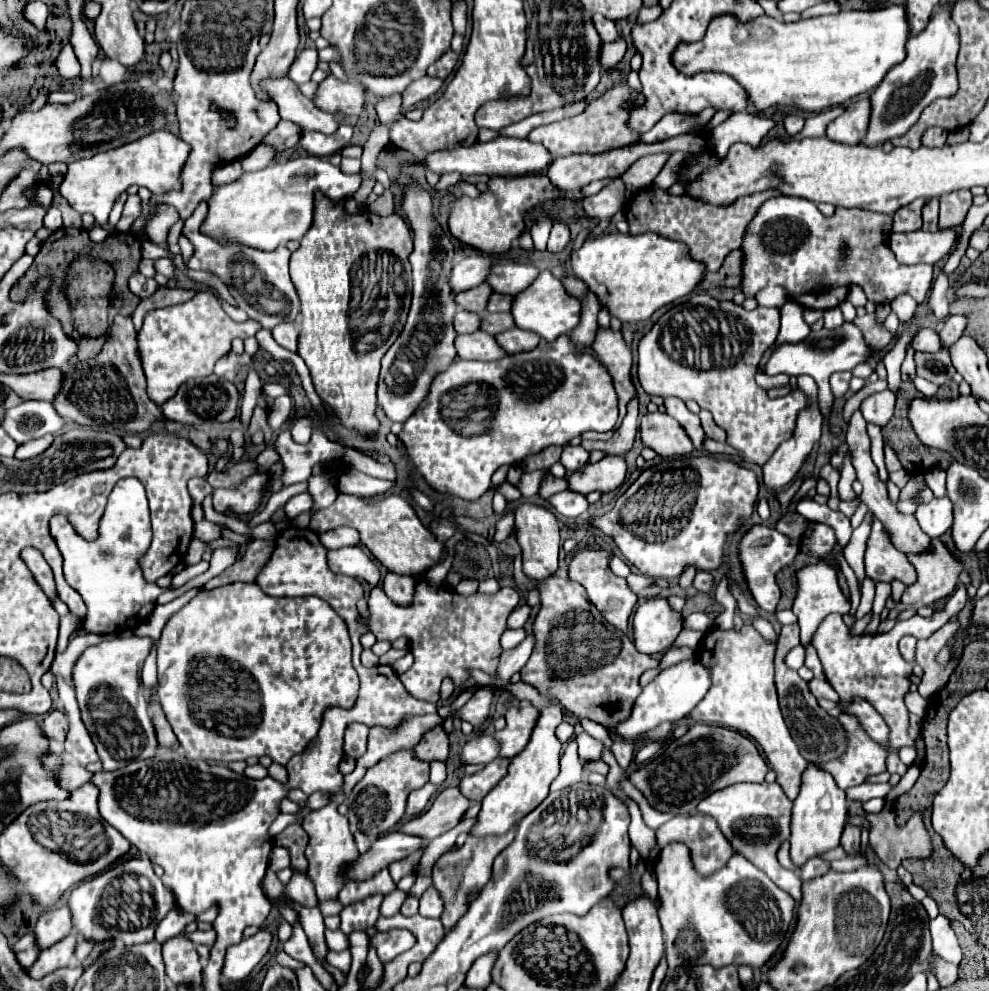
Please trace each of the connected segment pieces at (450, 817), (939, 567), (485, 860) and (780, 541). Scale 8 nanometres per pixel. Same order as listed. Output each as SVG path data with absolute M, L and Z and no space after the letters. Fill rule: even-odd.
M458 787L444 789L434 799L434 805L426 813L400 825L400 831L422 837L424 841L430 841L430 839L450 831L452 827L456 827L460 823L462 815L470 809L470 805L472 805L472 801L468 797L464 797Z
M940 539L930 541L930 551L922 555L906 555L916 567L918 579L902 593L902 603L932 605L938 599L952 595L958 583L958 575L964 571L964 565L948 551Z
M516 827L510 829L504 835L498 837L484 837L484 839L476 839L476 837L468 837L466 843L458 849L458 851L448 851L444 853L432 867L432 879L434 879L434 887L440 891L442 899L444 899L444 913L442 913L442 923L446 927L446 931L450 931L458 919L462 919L462 915L468 911L470 903L468 897L476 891L480 891L492 877L492 863L496 859L496 855L500 851L504 851L512 839L516 835Z
M756 525L752 531L748 531L740 543L740 559L744 565L744 573L750 585L750 593L756 599L756 603L768 611L774 613L778 599L780 599L780 587L776 583L776 573L784 567L788 567L794 557L800 551L800 541L779 533L775 528Z

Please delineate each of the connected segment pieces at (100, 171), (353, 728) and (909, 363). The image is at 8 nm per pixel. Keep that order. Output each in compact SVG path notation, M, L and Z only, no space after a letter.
M156 131L138 141L116 147L114 151L102 151L90 159L80 159L78 163L70 163L64 181L60 183L60 193L78 213L92 213L104 229L112 229L108 227L108 215L118 195L124 193L130 185L146 187L152 193L178 191L180 171L188 159L188 153L190 145L186 141L168 131Z
M354 723L346 729L346 737L344 737L344 751L350 757L360 757L366 753L366 745L368 745L368 727L362 723Z
M914 349L906 351L906 359L902 363L902 379L914 381L916 379L916 363L914 363Z

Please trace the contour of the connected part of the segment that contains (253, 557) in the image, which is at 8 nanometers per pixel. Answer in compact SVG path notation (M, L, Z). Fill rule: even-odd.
M256 539L248 545L244 557L240 561L236 561L232 567L228 567L226 571L222 571L218 577L210 579L202 591L210 591L216 589L218 585L226 585L232 581L256 581L256 575L260 573L260 569L266 565L266 561L270 559L272 551L274 551L276 543L272 539Z

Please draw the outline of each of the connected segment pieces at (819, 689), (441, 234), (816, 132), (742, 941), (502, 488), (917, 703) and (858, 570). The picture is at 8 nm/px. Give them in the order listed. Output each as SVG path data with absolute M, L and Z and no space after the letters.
M814 677L814 679L810 681L810 691L812 691L818 699L824 697L824 699L830 699L830 701L838 703L838 695L836 695L836 691L830 687L830 683L828 683L824 677Z
M398 173L392 183L398 185L402 193L400 205L414 237L414 251L410 255L414 273L414 293L408 321L394 345L382 357L378 403L392 421L404 423L418 409L422 399L426 399L434 375L438 375L438 371L446 371L446 367L456 357L454 339L458 333L454 329L454 315L458 305L454 303L454 293L450 287L450 271L458 251L452 243L446 225L434 221L436 217L432 193L420 187L410 173Z
M834 107L834 109L828 109L826 113L822 111L822 113L818 113L818 115L808 117L804 129L802 129L798 135L794 135L792 139L802 139L802 137L824 137L824 135L826 135L828 123L832 123L834 117L838 117L842 111L844 111L844 107Z
M670 843L662 849L654 873L658 879L658 897L662 903L658 915L666 933L670 969L684 963L704 965L706 961L712 967L764 967L792 927L796 901L738 853L720 871L702 877L694 869L690 849L684 843Z
M504 481L504 483L500 483L500 485L496 487L496 491L498 491L498 493L502 493L508 501L518 501L518 499L520 499L520 491L518 491L514 485L506 483L506 481Z
M908 693L906 695L906 705L908 705L908 711L918 715L918 717L924 717L926 713L926 699L922 699L918 693Z
M868 511L860 527L854 529L850 543L844 547L844 557L848 565L854 569L858 579L864 579L864 551L866 551L866 539L870 535L870 519L874 519L874 515L870 515Z

